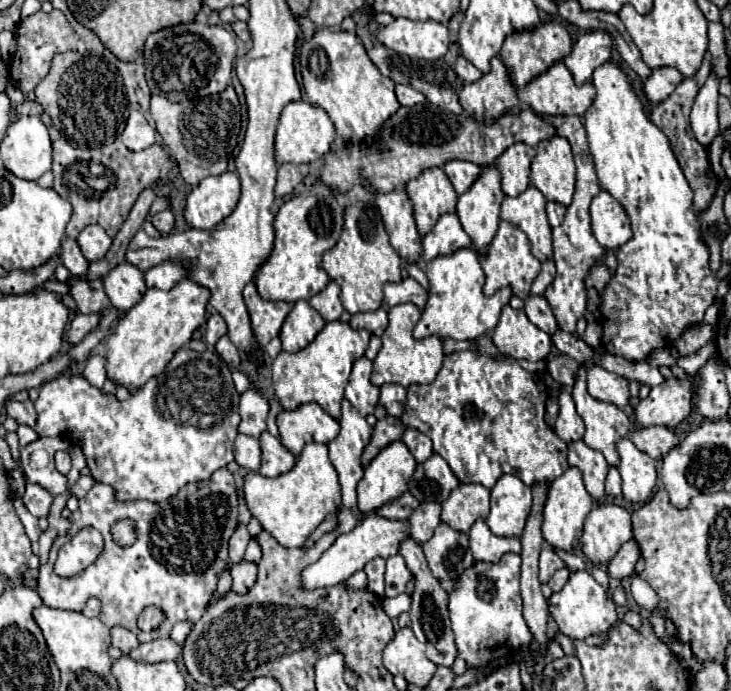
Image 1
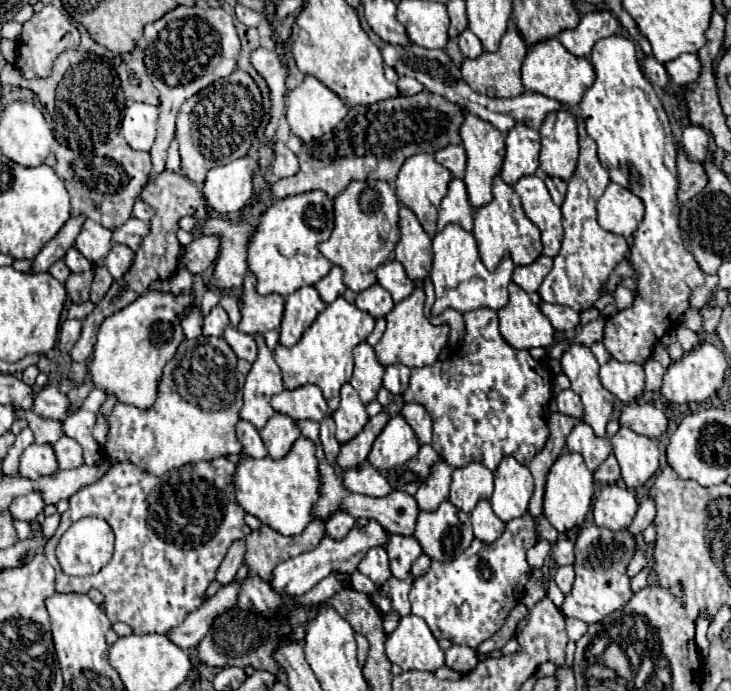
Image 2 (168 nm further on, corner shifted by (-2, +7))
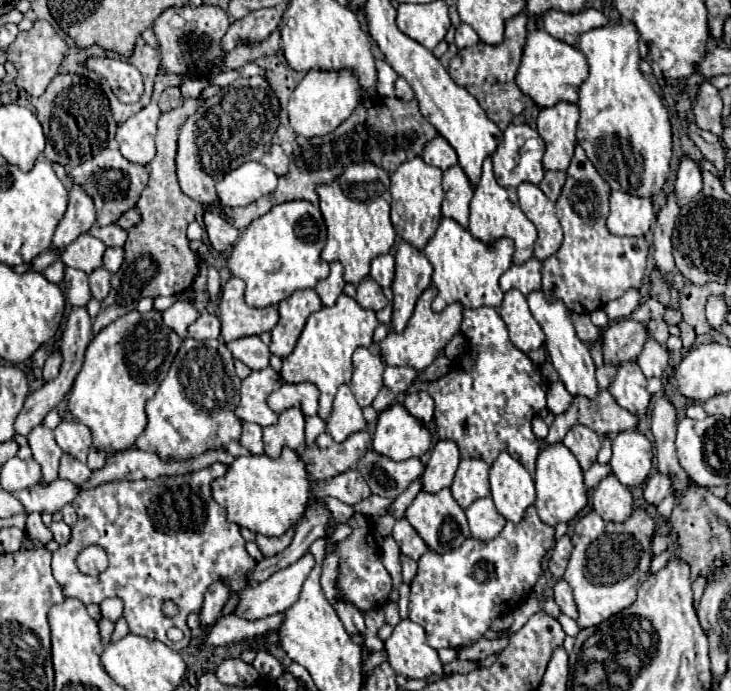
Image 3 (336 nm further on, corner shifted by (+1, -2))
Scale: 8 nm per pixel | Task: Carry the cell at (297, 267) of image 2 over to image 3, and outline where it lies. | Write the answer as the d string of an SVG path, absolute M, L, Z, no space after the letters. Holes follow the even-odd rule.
M288 201L274 205L266 215L252 221L228 255L228 269L246 283L250 307L278 305L298 289L312 289L328 277L328 263L320 259L326 243L322 213L310 201Z

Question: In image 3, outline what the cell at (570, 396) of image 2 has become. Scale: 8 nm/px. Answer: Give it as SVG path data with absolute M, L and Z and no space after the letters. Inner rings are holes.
M556 381L546 391L546 402L546 409L543 409L537 414L543 419L549 412L554 413L554 415L564 413L572 405L572 395L564 389L564 385L560 385L560 381Z

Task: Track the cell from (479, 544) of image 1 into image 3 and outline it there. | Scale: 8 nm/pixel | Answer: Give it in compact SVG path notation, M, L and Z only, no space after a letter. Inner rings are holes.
M490 497L476 499L466 509L466 517L470 523L472 537L476 537L480 541L490 541L490 539L498 537L498 533L504 529L504 523L506 523L506 519L500 517L500 513L496 513Z

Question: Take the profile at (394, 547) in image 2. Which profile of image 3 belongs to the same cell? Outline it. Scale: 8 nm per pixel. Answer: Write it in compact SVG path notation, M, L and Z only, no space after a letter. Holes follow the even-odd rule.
M404 519L404 521L398 521L398 523L394 525L392 537L394 537L394 541L398 543L402 555L406 555L406 557L410 557L410 559L414 559L414 561L418 561L418 559L428 551L428 547L426 547L424 541L420 539L420 535L412 529L412 525L408 525L406 519Z

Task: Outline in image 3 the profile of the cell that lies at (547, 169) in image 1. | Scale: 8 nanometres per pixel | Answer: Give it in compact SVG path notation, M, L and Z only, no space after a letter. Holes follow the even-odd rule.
M558 103L538 115L538 133L546 143L542 165L546 171L566 171L576 147L578 109L572 103Z

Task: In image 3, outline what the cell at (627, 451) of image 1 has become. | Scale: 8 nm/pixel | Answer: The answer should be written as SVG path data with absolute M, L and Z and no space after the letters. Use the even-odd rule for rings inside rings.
M640 431L618 433L612 441L610 467L626 487L642 485L652 471L652 443Z

